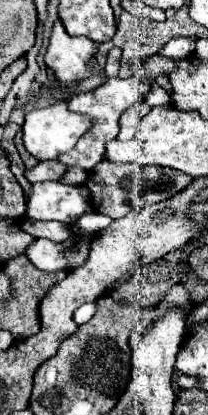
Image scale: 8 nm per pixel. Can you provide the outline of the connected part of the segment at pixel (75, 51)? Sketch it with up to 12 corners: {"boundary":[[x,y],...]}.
{"boundary":[[57,22],[45,64],[61,86],[91,74],[99,44]]}

